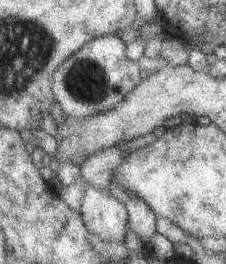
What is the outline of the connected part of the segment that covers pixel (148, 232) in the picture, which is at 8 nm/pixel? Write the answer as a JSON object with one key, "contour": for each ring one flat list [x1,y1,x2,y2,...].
{"contour":[[109,183,109,192,115,195,128,211,128,220,132,232,141,238,142,242,149,245,149,242,157,234,157,219,155,212,136,195,123,189,118,183]]}

